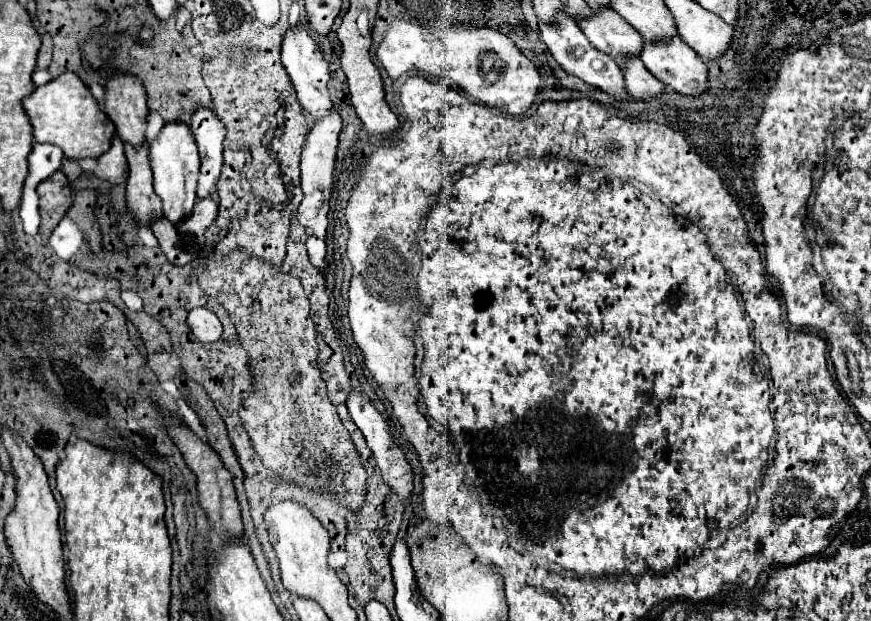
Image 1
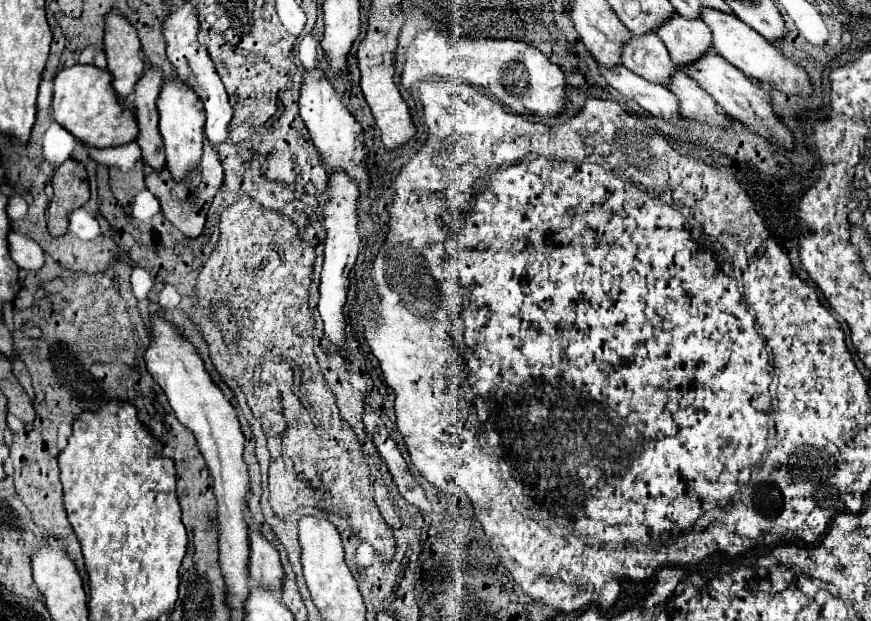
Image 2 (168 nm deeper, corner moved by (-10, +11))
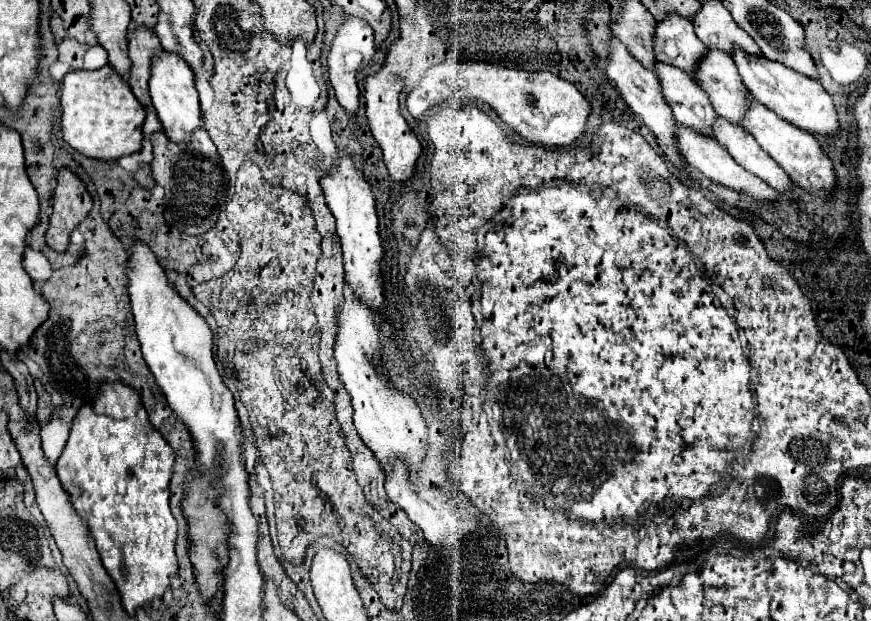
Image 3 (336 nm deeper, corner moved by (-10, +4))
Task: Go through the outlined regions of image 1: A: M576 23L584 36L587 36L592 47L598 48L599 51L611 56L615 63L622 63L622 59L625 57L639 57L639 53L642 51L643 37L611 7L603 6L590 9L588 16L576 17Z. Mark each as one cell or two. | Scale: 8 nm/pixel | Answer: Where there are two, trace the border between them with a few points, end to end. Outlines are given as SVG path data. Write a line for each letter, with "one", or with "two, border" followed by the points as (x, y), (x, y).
A: one

